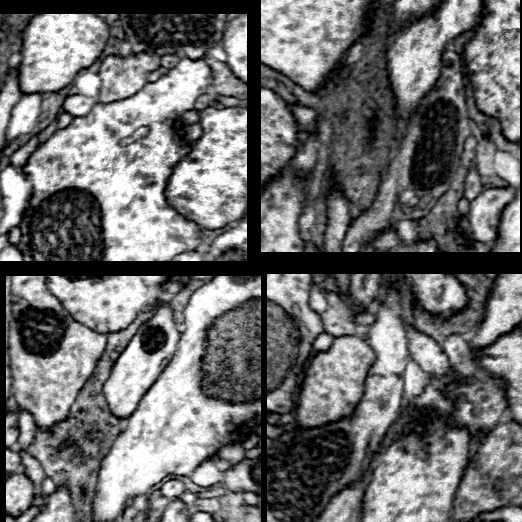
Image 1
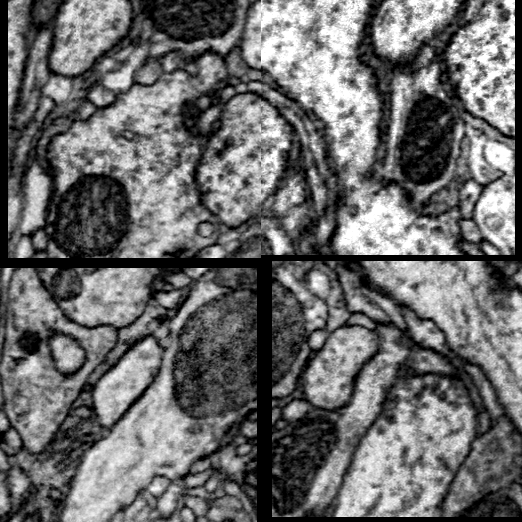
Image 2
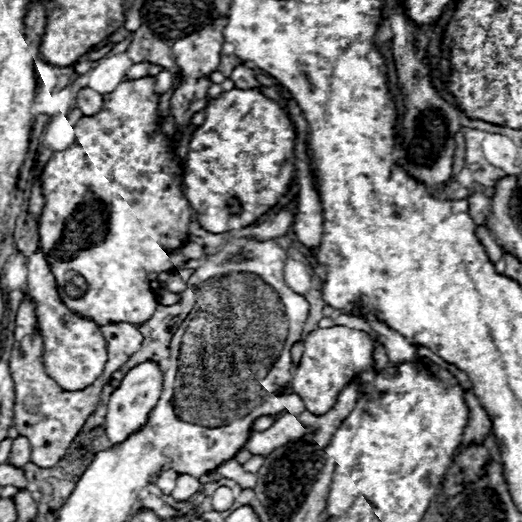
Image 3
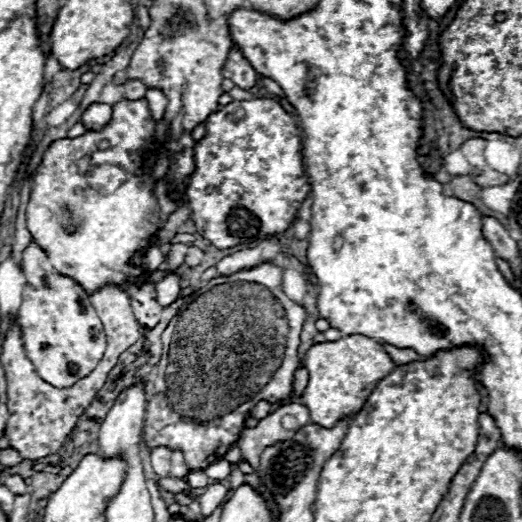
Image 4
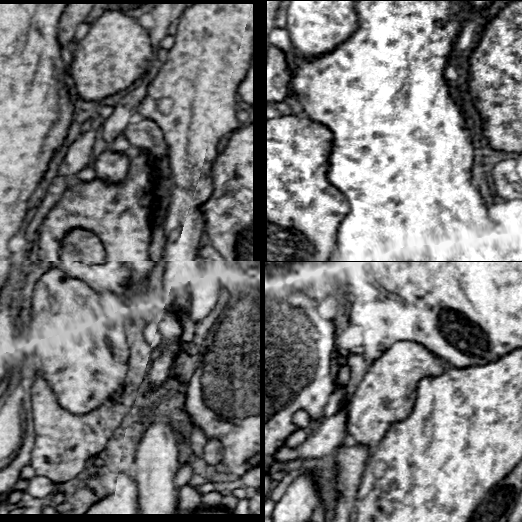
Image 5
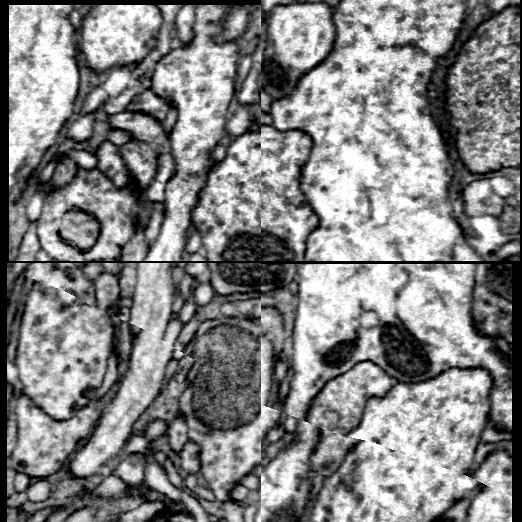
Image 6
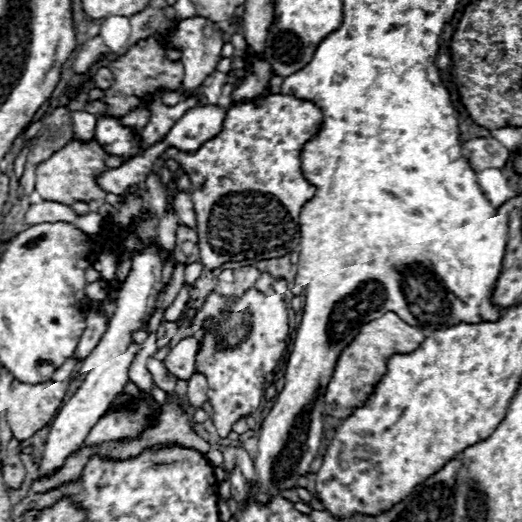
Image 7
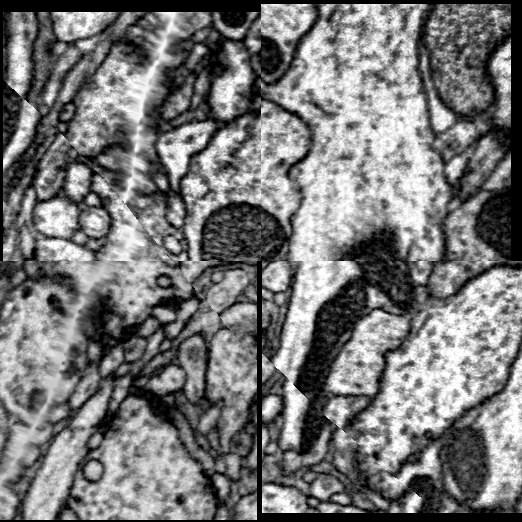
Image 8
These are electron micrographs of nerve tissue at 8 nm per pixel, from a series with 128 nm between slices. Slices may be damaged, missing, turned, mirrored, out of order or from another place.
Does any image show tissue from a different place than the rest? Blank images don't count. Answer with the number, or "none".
none

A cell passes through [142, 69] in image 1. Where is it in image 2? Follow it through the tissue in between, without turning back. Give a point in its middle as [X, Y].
[149, 75]

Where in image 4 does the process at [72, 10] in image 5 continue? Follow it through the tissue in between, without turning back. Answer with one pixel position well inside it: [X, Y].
[48, 1]

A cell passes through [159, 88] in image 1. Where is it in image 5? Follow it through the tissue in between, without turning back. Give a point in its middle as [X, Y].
[119, 215]

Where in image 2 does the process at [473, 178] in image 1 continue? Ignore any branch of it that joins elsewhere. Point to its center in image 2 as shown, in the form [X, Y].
[471, 191]

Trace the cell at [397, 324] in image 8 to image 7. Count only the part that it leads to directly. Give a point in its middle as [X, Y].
[359, 366]

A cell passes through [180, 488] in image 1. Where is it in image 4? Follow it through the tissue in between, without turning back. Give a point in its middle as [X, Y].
[161, 457]

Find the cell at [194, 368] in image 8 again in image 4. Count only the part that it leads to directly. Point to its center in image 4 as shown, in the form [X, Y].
[179, 469]

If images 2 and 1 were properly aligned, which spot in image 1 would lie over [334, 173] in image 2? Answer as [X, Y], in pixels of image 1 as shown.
[343, 176]

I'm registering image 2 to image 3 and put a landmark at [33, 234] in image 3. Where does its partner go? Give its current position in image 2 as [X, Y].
[35, 223]

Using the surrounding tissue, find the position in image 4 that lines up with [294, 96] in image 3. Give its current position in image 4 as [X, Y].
[300, 104]

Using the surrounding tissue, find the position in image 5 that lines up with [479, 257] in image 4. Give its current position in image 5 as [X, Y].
[520, 273]

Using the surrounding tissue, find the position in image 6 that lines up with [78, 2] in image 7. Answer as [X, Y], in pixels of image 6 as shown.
[81, 44]

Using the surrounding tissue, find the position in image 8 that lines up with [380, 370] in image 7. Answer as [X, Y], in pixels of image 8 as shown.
[370, 361]

